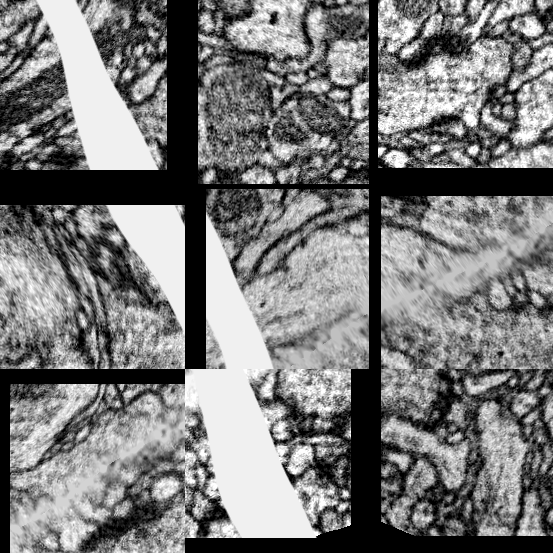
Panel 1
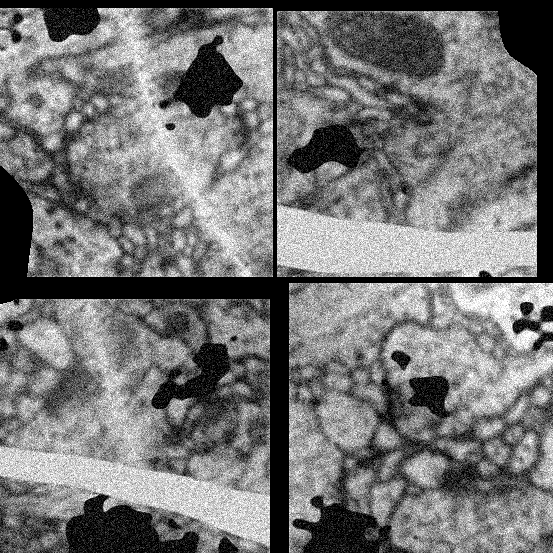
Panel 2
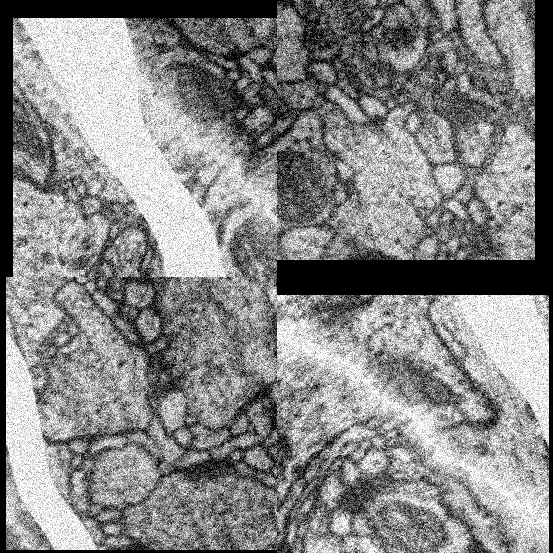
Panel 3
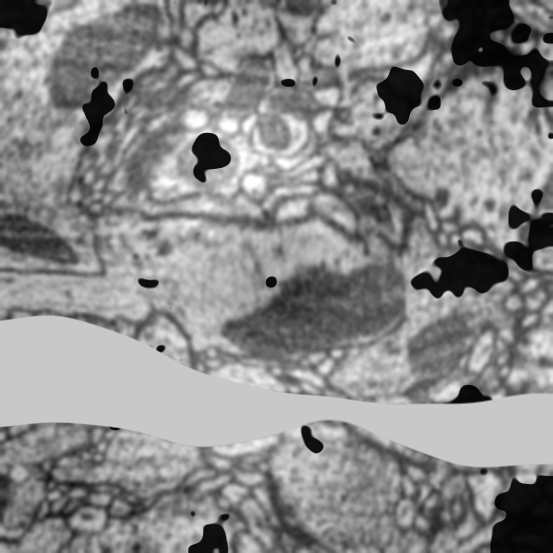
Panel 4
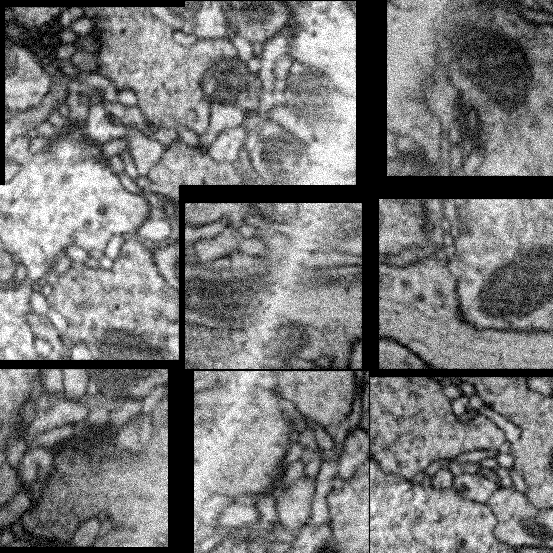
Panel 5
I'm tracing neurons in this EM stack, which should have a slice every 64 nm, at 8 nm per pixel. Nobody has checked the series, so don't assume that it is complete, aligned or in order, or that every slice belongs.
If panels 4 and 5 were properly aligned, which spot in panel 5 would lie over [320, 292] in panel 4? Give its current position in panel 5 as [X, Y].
[246, 288]

